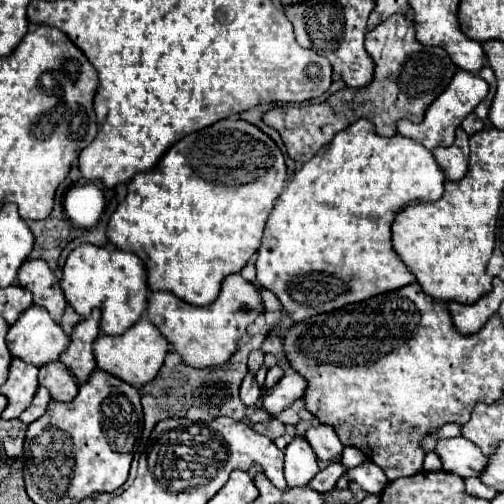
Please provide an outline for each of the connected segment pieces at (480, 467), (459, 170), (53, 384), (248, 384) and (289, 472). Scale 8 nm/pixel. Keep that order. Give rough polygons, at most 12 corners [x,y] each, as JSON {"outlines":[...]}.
{"outlines":[[[443,438],[443,470],[481,476],[489,458],[467,438]],[[457,130],[449,148],[433,158],[447,180],[461,180],[469,166],[467,134]],[[59,360],[39,368],[39,386],[71,402],[77,382]],[[251,372],[241,384],[241,400],[253,406],[261,388]],[[305,438],[285,448],[289,486],[307,486],[319,460]]]}

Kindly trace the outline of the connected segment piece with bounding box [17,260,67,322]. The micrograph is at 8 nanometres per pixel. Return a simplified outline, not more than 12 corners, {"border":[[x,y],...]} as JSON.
{"border":[[43,260],[19,268],[19,286],[61,320],[67,300]]}

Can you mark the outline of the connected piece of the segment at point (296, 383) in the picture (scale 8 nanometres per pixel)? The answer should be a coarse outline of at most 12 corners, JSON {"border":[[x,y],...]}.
{"border":[[293,368],[261,396],[269,416],[277,416],[305,390]]}

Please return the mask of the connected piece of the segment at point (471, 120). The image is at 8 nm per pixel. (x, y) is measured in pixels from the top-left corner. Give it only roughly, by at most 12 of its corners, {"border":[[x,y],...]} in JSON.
{"border":[[475,112],[467,114],[461,128],[471,136],[483,130]]}

